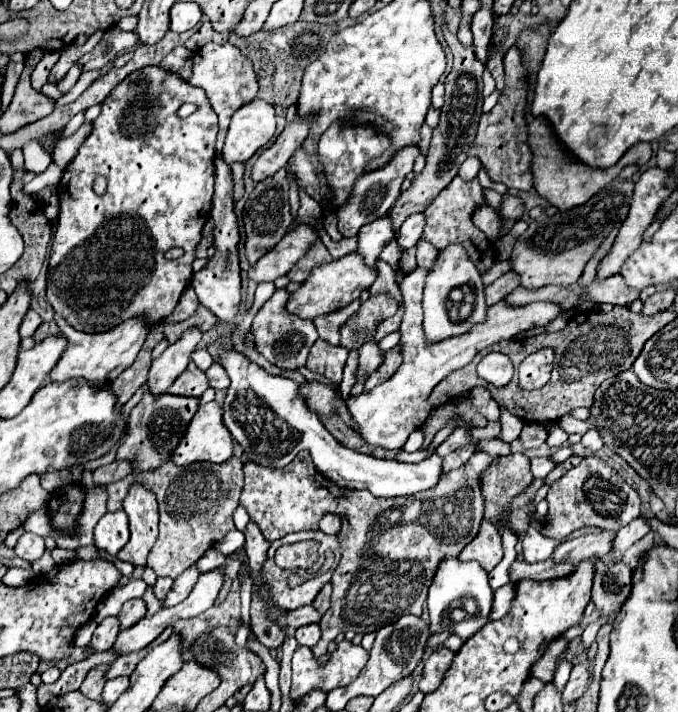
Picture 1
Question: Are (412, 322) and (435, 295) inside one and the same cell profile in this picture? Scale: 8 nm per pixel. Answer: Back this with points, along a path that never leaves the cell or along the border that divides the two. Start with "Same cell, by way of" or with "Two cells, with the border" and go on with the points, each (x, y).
Two cells, with the border (428, 271), (426, 281), (424, 282), (422, 298), (423, 329), (428, 342), (441, 342), (446, 338), (466, 334), (476, 324), (486, 319), (488, 307)

